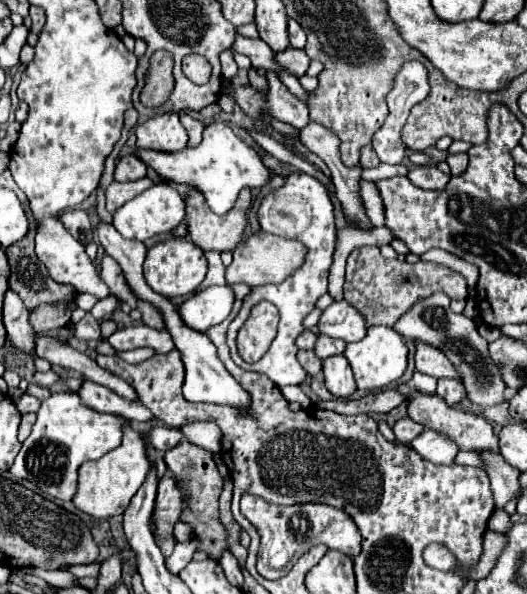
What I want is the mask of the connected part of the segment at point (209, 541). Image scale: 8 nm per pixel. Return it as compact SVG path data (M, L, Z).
M180 441L176 447L172 447L170 451L164 453L164 461L166 461L166 467L168 467L168 473L174 475L174 479L178 483L182 483L182 495L184 495L184 505L182 505L182 513L180 513L180 521L188 523L192 527L192 535L200 539L200 545L198 549L200 551L206 551L212 559L220 559L220 555L224 551L228 551L228 543L226 543L226 529L224 525L220 523L220 517L218 517L218 497L222 493L222 485L224 485L224 479L220 477L218 469L216 469L216 463L212 459L212 453L202 449L202 447L196 447L192 443L186 443L186 441Z

